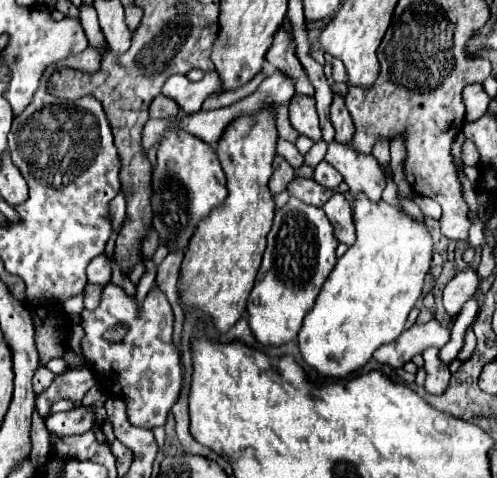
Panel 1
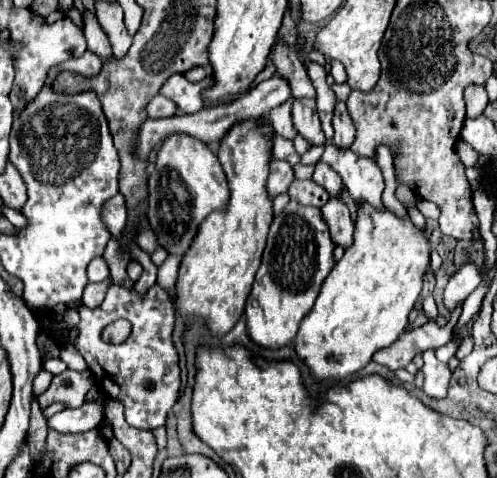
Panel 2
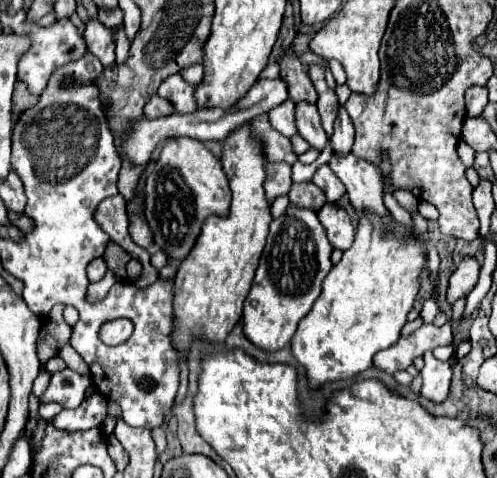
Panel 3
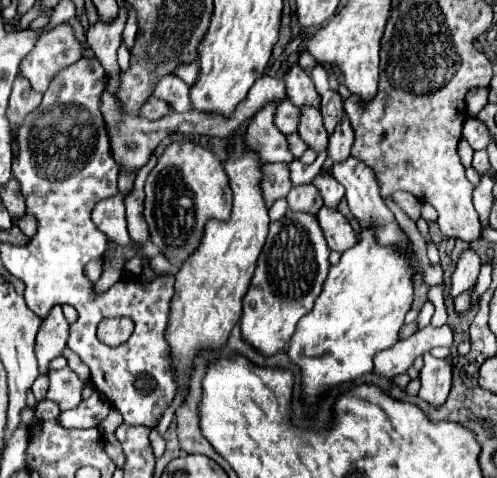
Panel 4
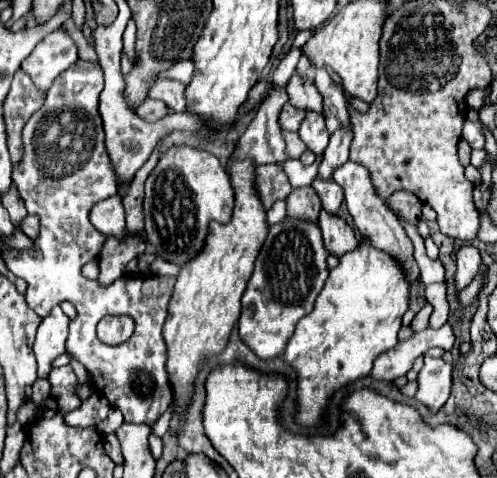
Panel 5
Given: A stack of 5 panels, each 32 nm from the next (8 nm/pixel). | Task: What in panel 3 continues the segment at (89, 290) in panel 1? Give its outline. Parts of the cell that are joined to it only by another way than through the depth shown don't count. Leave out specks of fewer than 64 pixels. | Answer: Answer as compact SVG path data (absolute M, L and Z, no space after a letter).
M108 270L106 276L104 276L100 282L88 286L88 300L92 300L92 304L94 304L96 300L102 300L102 298L108 294L108 290L112 288L114 282L116 282L116 280L114 280L114 274L112 274L112 270Z

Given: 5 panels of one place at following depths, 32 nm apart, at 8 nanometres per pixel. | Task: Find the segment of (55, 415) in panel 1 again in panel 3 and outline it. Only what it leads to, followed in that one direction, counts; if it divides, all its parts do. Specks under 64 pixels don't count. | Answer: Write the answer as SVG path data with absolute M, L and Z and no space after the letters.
M100 392L86 398L78 408L74 410L62 410L52 418L52 424L60 430L76 432L76 430L88 430L98 428L106 418L106 398L100 396Z

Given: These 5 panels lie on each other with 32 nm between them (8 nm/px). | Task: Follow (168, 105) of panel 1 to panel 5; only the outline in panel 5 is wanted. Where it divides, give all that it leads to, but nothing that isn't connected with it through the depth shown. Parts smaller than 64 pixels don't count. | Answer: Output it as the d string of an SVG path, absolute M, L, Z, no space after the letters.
M148 98L148 100L144 100L144 104L138 108L136 114L138 114L140 118L148 120L148 122L156 122L156 120L160 120L160 118L164 118L164 116L168 114L168 106L166 106L162 100L152 100L152 98Z

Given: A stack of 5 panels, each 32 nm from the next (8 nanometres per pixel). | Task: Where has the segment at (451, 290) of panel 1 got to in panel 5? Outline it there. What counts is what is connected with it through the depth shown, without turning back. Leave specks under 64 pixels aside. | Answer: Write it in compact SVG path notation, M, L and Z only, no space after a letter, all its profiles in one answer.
M474 246L460 248L456 264L458 264L458 268L456 268L456 274L454 274L454 286L456 286L456 292L462 292L474 280L474 276L480 270L478 250Z

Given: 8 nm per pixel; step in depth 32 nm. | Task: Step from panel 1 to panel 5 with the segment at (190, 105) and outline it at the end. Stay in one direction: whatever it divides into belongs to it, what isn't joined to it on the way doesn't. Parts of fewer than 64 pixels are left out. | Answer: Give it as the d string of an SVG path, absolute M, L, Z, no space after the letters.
M170 78L158 80L150 90L150 96L160 98L174 112L186 112L186 84L178 80L170 80Z

